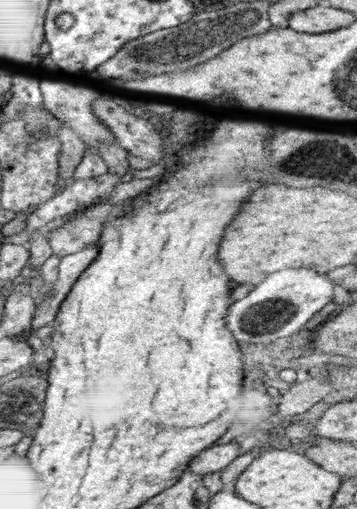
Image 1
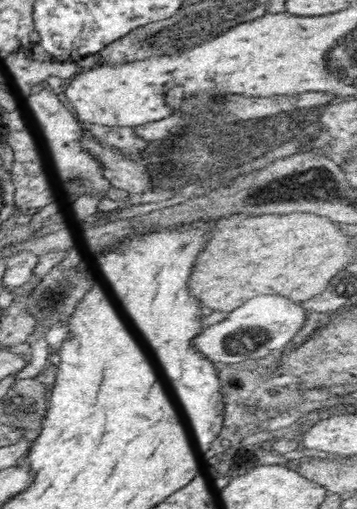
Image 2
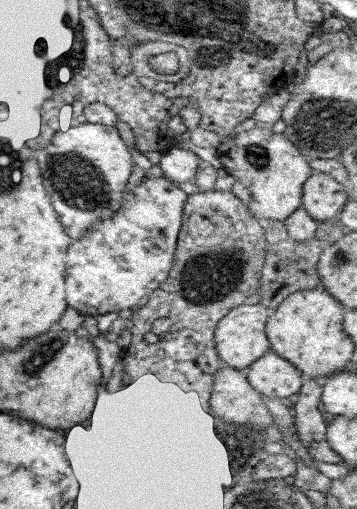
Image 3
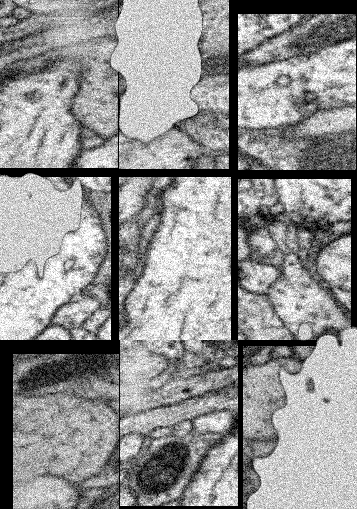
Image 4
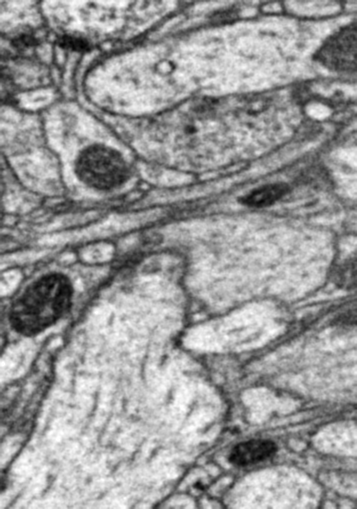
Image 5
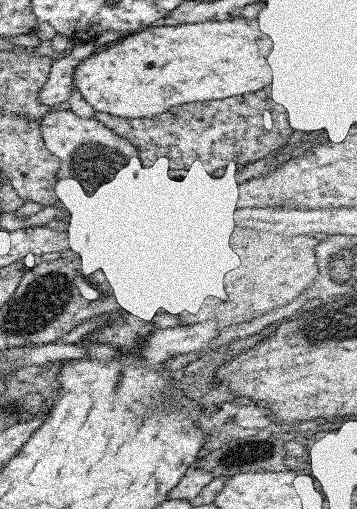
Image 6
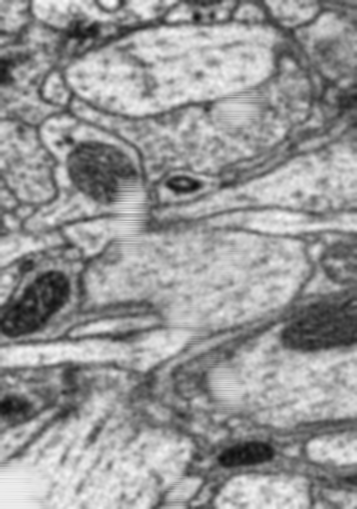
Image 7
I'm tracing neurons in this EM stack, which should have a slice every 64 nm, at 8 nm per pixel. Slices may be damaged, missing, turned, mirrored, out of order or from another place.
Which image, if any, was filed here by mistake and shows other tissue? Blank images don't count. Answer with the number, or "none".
3

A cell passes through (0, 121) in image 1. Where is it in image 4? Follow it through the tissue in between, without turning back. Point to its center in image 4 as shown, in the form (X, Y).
(257, 278)

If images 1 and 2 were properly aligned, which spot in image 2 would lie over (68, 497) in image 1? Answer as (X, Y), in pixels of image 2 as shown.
(79, 495)

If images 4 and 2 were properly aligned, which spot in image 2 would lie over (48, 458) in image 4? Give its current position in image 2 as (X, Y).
(262, 280)

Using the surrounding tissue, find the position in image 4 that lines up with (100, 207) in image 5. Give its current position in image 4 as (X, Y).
(219, 373)

